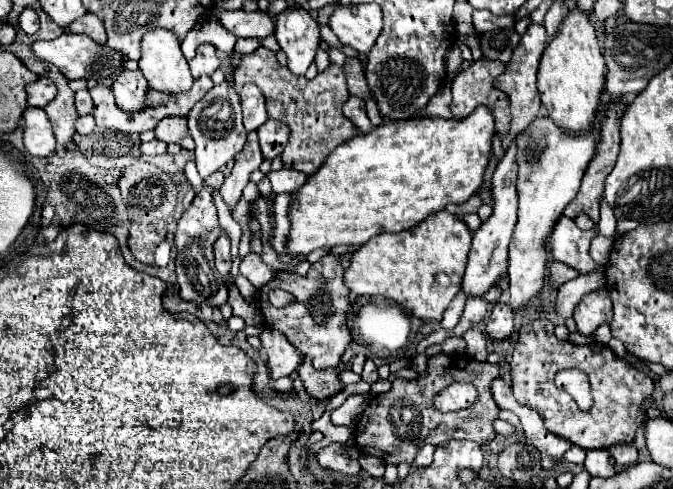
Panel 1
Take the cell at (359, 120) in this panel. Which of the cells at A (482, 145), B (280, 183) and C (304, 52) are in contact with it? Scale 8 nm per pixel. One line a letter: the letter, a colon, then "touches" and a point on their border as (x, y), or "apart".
A: touches (366, 132)
B: apart
C: apart

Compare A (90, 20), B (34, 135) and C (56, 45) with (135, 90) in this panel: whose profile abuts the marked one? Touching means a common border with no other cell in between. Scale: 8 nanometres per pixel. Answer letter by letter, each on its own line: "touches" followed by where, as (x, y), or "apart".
A: apart
B: apart
C: touches (114, 75)

